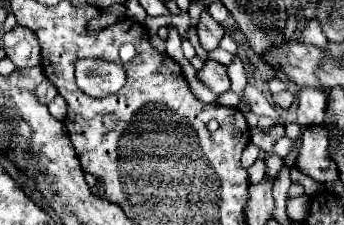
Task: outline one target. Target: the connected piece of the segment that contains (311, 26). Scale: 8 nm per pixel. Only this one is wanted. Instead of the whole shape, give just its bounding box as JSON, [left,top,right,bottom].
[298,19,328,49]

